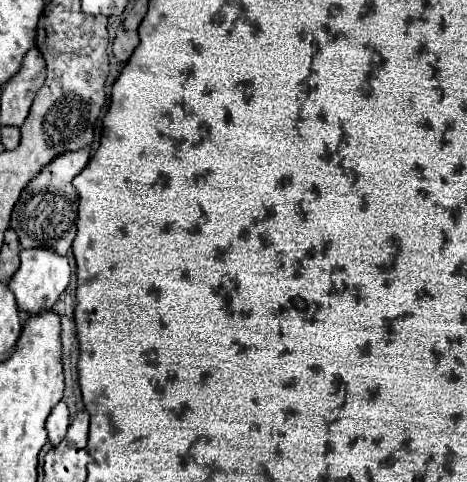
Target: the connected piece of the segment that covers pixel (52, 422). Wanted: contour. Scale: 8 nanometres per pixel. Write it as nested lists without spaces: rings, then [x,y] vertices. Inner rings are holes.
[[[63,401],[53,407],[45,427],[47,427],[47,433],[49,433],[51,445],[53,447],[59,445],[63,441],[63,437],[67,435],[67,427],[69,427],[69,409],[67,409],[67,405]]]

